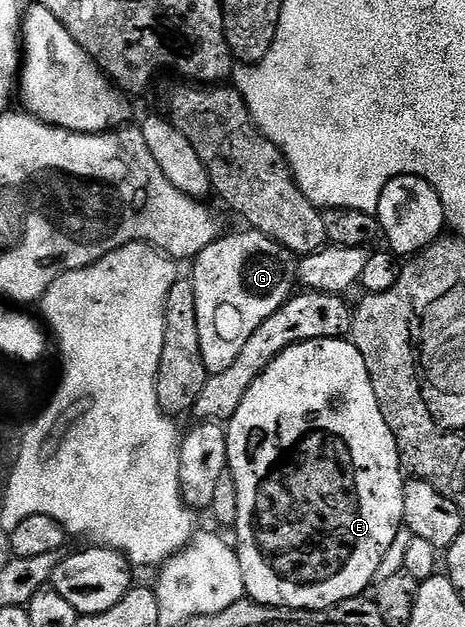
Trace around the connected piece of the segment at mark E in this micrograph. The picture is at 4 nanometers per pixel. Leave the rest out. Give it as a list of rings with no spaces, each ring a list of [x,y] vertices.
[[[317,338],[290,346],[284,352],[280,352],[280,356],[276,356],[276,360],[272,360],[272,364],[268,364],[268,368],[264,368],[261,376],[248,388],[244,400],[240,400],[240,408],[236,408],[234,415],[228,419],[226,439],[226,465],[229,477],[235,482],[238,501],[236,551],[240,572],[243,573],[245,597],[259,606],[275,606],[289,610],[326,610],[329,606],[365,595],[378,578],[378,569],[388,548],[392,548],[392,540],[396,540],[398,531],[403,529],[406,482],[404,477],[402,478],[402,457],[394,434],[384,420],[384,412],[376,400],[376,392],[368,376],[368,364],[364,364],[364,356],[360,356],[353,341],[346,338]]]

